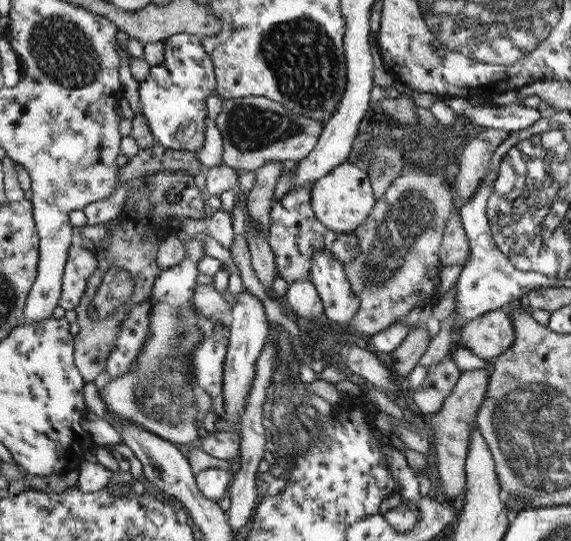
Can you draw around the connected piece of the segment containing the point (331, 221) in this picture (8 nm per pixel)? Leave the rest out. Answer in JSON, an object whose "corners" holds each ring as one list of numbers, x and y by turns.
{"corners":[[343,163,312,186,311,206,315,218,331,232,349,234,367,219,375,205,375,196,366,169,359,164]]}

